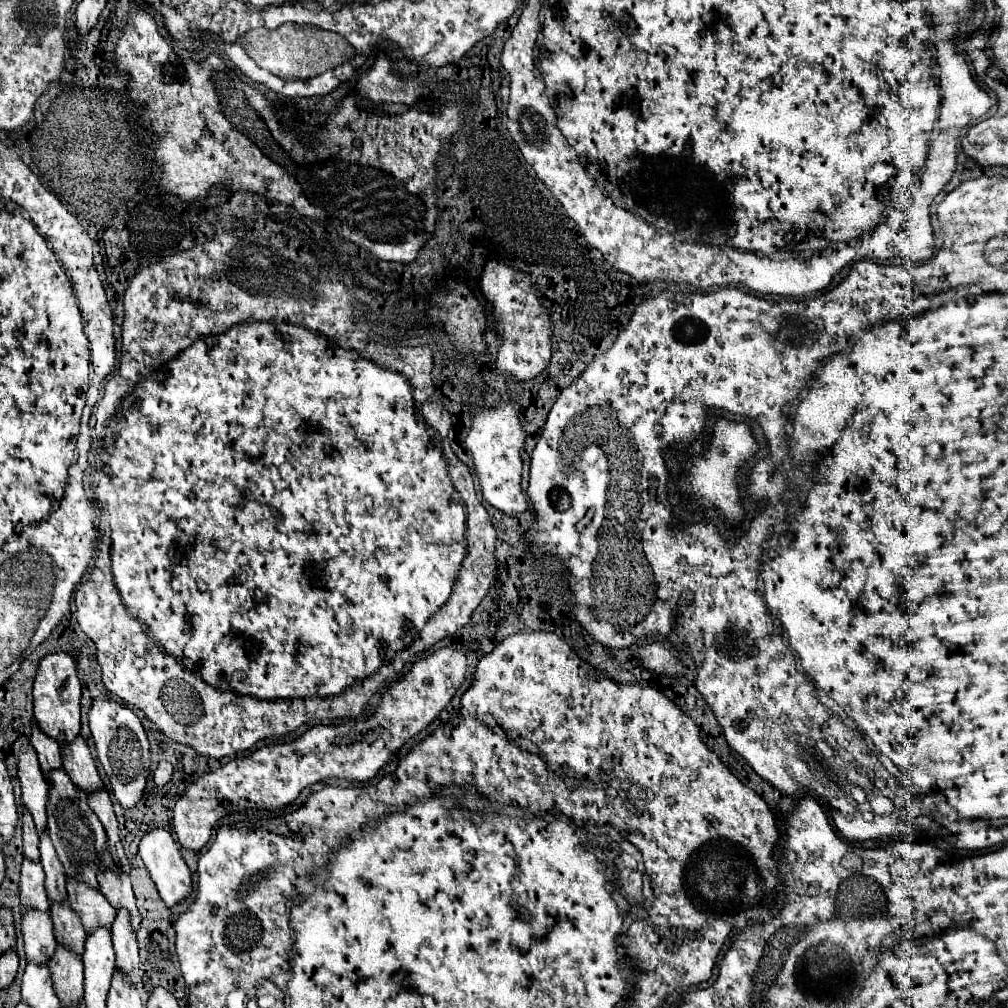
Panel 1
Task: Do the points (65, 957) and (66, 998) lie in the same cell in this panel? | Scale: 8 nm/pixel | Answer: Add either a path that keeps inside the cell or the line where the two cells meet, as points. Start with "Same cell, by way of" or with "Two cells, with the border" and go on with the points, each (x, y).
Same cell, by way of (72, 969)

